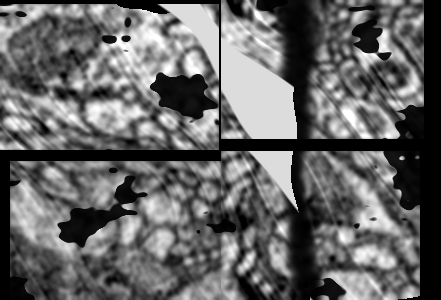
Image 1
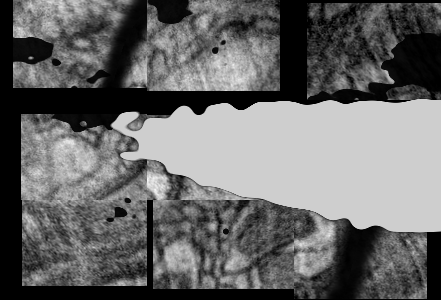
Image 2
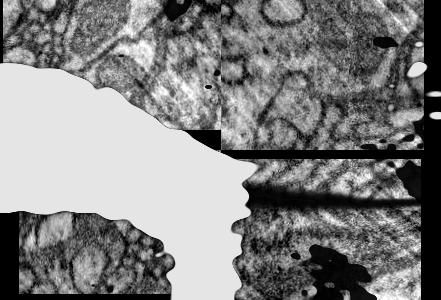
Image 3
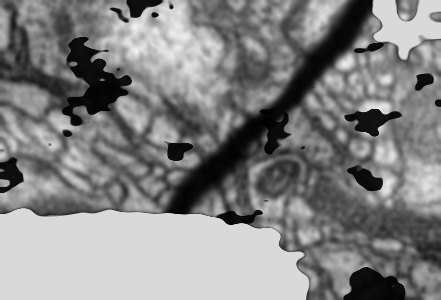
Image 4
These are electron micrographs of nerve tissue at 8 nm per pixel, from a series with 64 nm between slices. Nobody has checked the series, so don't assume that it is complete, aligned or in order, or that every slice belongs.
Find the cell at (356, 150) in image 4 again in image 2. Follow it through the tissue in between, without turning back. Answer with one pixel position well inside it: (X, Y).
(90, 184)

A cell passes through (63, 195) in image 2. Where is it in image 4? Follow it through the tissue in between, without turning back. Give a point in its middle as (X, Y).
(386, 153)

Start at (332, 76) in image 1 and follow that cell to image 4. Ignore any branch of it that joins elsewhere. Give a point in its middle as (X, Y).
(356, 89)

